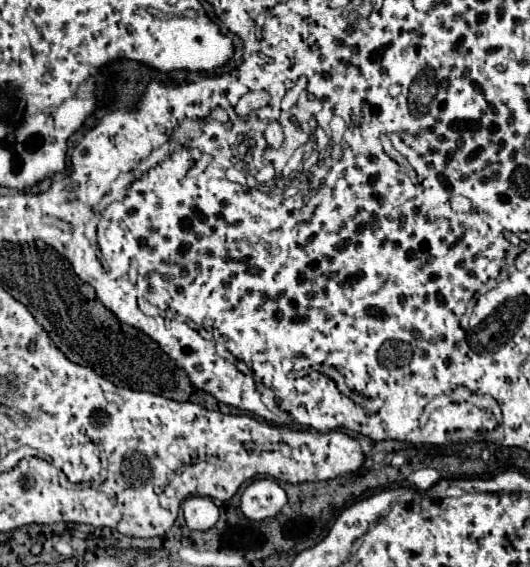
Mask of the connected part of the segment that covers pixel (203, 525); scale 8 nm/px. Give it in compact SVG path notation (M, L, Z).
M191 496L183 502L183 516L191 530L209 530L219 520L219 508L209 497Z

